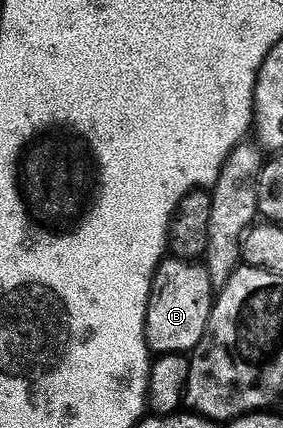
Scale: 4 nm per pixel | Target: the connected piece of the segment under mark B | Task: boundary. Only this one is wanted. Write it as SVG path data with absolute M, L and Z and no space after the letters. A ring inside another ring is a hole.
M173 257L163 258L150 279L144 317L147 348L155 356L193 352L200 337L204 337L215 298L215 284L211 283L210 274L201 262Z

